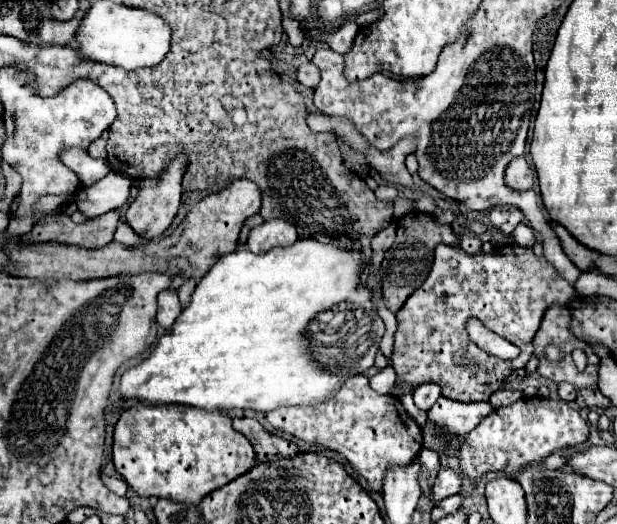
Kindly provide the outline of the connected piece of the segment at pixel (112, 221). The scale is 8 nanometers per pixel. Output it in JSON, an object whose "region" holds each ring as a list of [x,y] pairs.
{"region":[[[109,211],[101,217],[89,219],[83,225],[71,221],[69,215],[59,213],[39,221],[27,235],[27,243],[63,243],[79,245],[85,249],[97,249],[111,243],[113,233],[119,225],[119,211]]]}

